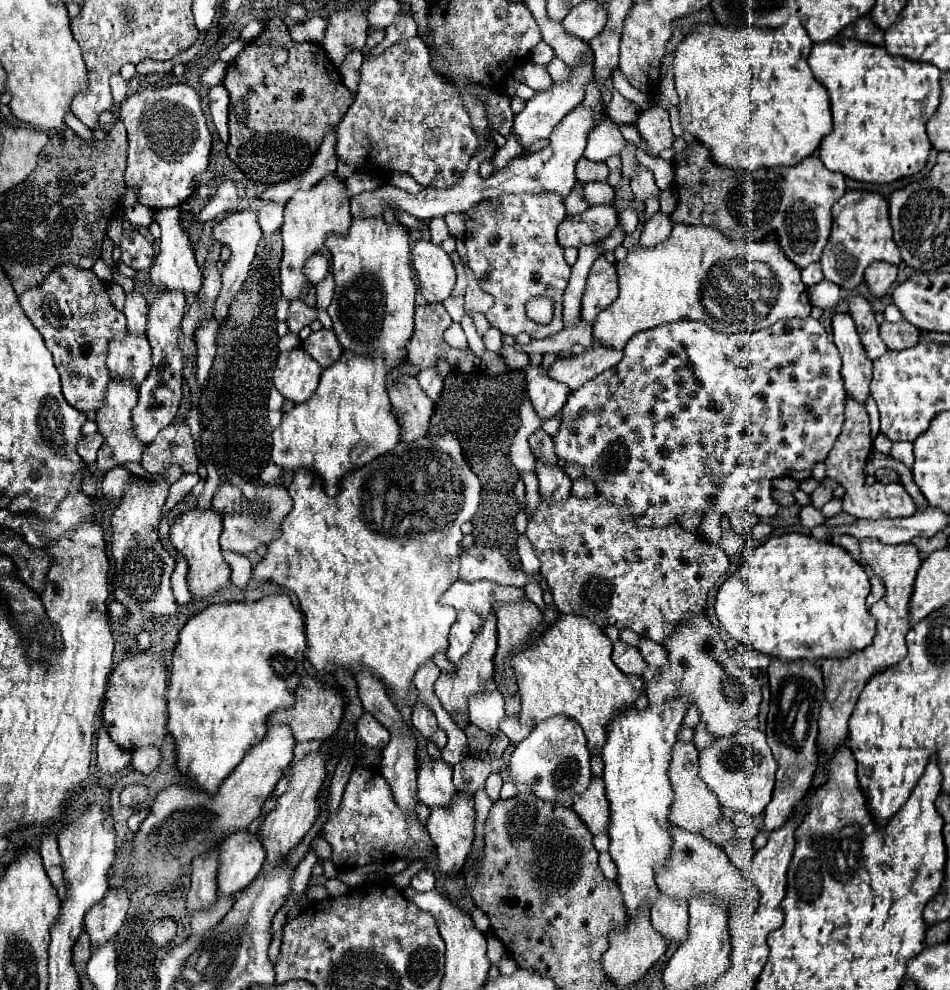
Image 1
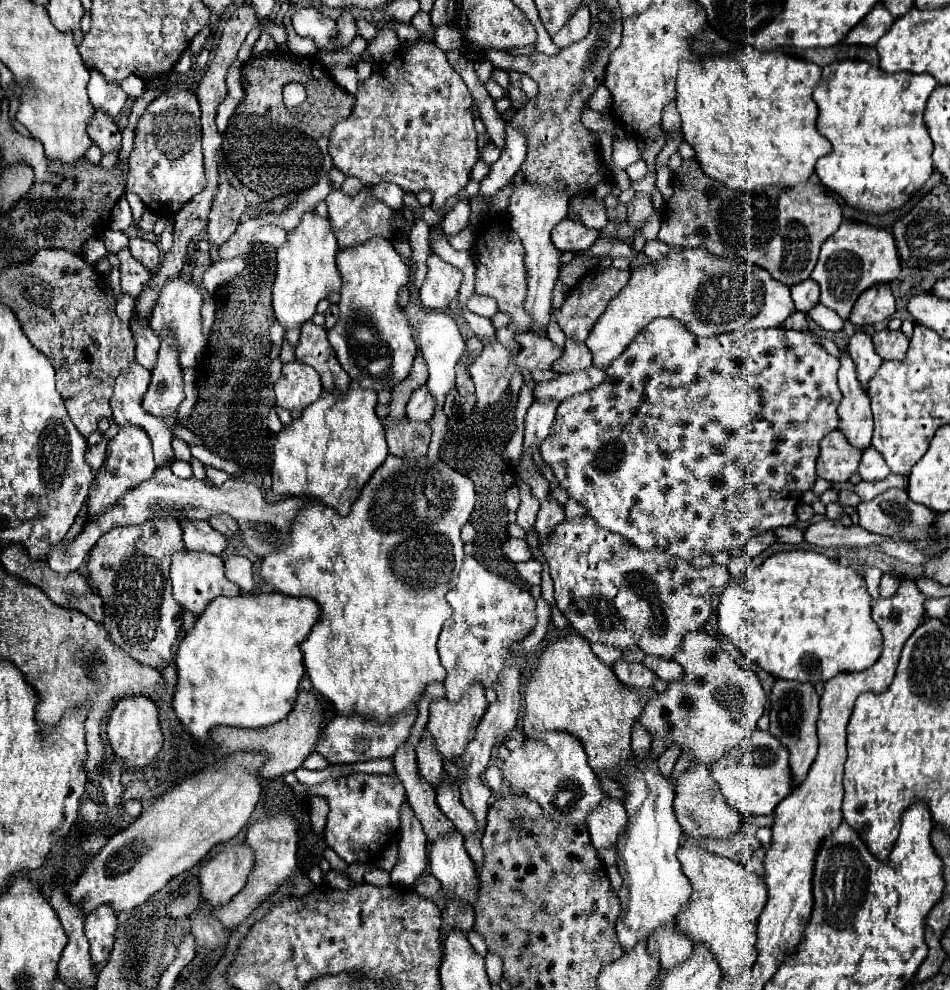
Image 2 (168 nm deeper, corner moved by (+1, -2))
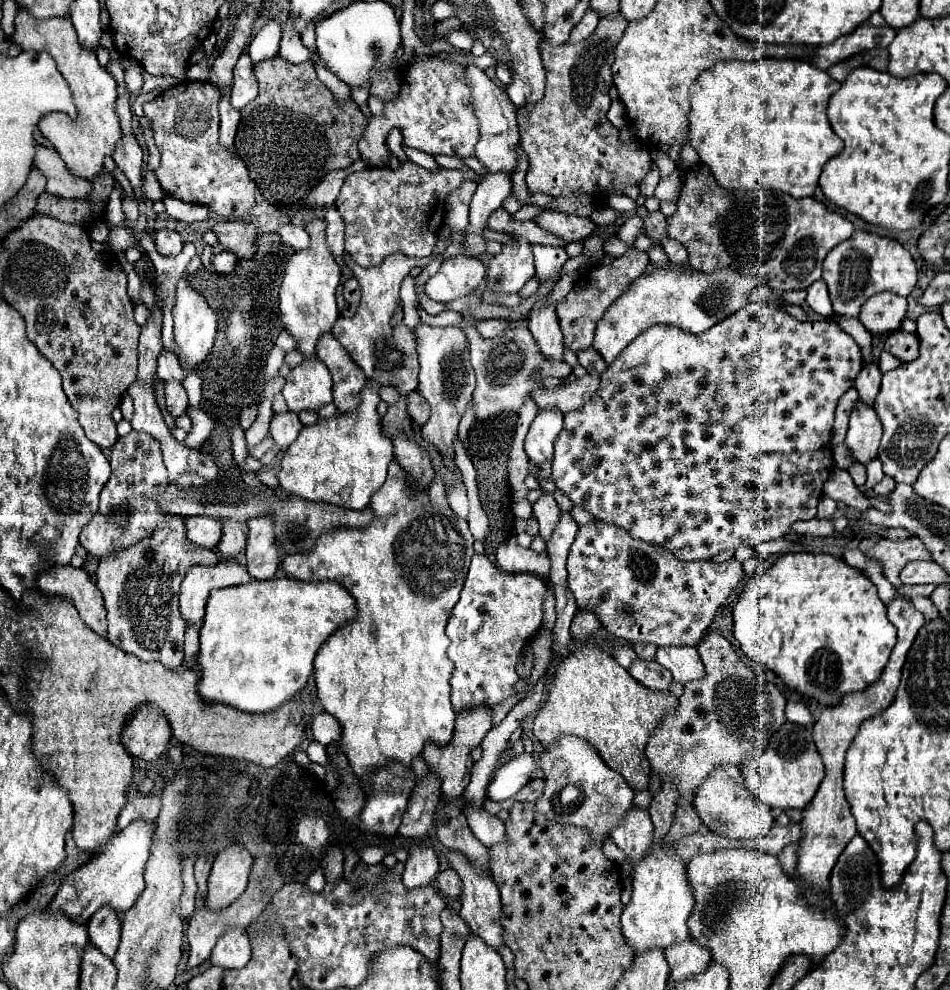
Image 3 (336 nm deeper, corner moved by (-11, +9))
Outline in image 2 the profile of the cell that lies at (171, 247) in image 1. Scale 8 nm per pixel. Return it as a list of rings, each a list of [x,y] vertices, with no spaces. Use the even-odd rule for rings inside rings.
[[[169,280],[167,286],[163,286],[157,306],[153,310],[151,322],[149,326],[153,328],[153,332],[157,336],[163,336],[165,332],[173,334],[175,338],[175,348],[179,352],[179,362],[183,368],[193,368],[197,364],[197,360],[201,358],[207,340],[203,336],[203,320],[201,320],[201,304],[203,304],[203,296],[199,294],[195,282],[191,280]]]

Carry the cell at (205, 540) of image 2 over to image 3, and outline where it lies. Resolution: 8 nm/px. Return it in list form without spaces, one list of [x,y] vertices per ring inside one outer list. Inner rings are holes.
[[[201,515],[187,517],[185,527],[187,527],[189,541],[207,549],[213,549],[223,535],[223,525],[221,525],[221,519],[217,517],[201,517]]]

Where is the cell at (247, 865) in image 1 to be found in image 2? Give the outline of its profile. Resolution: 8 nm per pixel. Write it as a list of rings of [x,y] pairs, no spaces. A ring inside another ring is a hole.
[[[239,844],[207,860],[199,870],[201,898],[209,900],[213,908],[227,904],[247,882],[253,858],[253,850],[247,844]]]

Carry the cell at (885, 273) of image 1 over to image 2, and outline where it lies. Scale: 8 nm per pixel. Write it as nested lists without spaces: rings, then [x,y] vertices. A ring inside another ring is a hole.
[[[875,286],[857,298],[849,320],[851,324],[857,324],[857,326],[875,324],[875,322],[889,320],[893,312],[895,312],[895,298],[891,294],[891,288]]]

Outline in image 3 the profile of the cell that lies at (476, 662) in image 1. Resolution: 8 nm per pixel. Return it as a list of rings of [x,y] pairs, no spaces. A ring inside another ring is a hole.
[[[475,707],[475,709],[465,709],[461,713],[457,713],[455,717],[455,729],[453,729],[453,739],[447,743],[447,745],[437,745],[433,741],[429,741],[423,749],[423,759],[427,761],[427,765],[437,773],[441,775],[443,779],[443,785],[441,785],[441,793],[445,799],[459,799],[465,791],[465,787],[469,785],[471,781],[471,767],[473,767],[473,761],[469,757],[471,749],[481,745],[483,737],[489,733],[489,729],[493,727],[491,723],[493,719],[493,709],[491,707]]]

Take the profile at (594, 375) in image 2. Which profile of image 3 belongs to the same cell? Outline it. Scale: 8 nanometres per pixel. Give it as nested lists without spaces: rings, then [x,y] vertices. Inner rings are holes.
[[[587,373],[581,379],[575,379],[573,383],[567,385],[559,385],[553,389],[541,387],[537,389],[537,393],[531,393],[531,397],[535,399],[539,409],[545,407],[557,407],[563,413],[581,409],[581,405],[585,405],[585,401],[589,401],[589,397],[599,389],[599,381],[601,375],[599,373]]]

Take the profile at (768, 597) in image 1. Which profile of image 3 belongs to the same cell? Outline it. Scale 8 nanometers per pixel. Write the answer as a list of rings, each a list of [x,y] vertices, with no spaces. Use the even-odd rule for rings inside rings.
[[[785,553],[781,555],[775,565],[771,569],[767,569],[763,575],[759,577],[751,577],[741,595],[737,597],[737,603],[733,607],[733,635],[735,639],[741,643],[741,649],[747,657],[755,659],[757,663],[763,663],[765,667],[769,667],[785,685],[789,685],[791,689],[795,689],[797,693],[801,693],[803,697],[813,697],[819,701],[821,707],[827,705],[837,705],[837,701],[845,695],[845,693],[853,693],[853,691],[861,691],[865,689],[865,685],[877,681],[877,677],[881,675],[881,669],[885,667],[893,645],[897,641],[897,629],[893,627],[891,621],[887,621],[887,607],[883,605],[883,601],[877,595],[875,585],[871,583],[869,577],[865,577],[859,569],[849,567],[843,559],[837,559],[829,553]]]

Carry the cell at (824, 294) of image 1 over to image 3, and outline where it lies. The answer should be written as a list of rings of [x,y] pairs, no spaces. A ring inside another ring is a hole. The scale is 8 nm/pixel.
[[[841,315],[835,319],[835,323],[857,341],[857,345],[861,347],[861,353],[863,353],[863,361],[865,363],[873,361],[873,355],[871,355],[871,335],[863,327],[863,323],[857,317],[841,317]]]

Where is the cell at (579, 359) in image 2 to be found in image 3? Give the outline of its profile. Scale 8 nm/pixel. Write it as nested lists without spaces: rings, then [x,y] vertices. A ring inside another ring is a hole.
[[[587,347],[587,349],[579,351],[579,363],[581,363],[587,371],[597,371],[597,373],[601,373],[601,371],[607,367],[607,363],[603,361],[603,357],[601,357],[593,347]]]

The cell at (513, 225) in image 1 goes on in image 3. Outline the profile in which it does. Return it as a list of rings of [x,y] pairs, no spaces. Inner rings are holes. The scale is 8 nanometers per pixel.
[[[509,237],[501,253],[491,257],[487,265],[487,287],[497,293],[519,293],[521,287],[533,279],[533,251],[523,237]]]

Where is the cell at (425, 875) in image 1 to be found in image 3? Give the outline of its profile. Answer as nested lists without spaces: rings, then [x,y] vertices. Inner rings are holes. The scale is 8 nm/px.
[[[445,869],[437,875],[437,887],[443,895],[457,897],[461,893],[461,879],[453,869]]]

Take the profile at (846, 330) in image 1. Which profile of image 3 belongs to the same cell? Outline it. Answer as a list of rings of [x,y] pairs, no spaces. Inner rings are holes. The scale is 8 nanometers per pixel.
[[[857,399],[851,411],[845,445],[849,445],[853,457],[857,457],[857,461],[865,465],[873,457],[877,457],[881,437],[883,427],[877,413],[873,411],[873,405]]]

